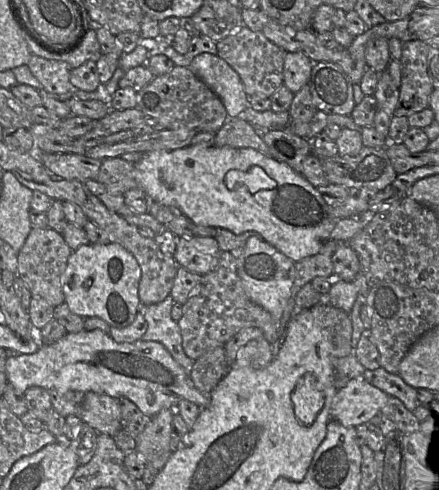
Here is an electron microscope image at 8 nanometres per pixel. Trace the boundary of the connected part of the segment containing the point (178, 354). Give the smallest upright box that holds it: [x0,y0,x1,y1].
[139,295,194,374]

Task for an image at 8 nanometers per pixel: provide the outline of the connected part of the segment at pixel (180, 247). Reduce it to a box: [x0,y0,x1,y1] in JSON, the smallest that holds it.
[172,237,220,276]

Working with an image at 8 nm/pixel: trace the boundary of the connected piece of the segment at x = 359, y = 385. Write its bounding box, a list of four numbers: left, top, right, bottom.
[330,376,388,427]

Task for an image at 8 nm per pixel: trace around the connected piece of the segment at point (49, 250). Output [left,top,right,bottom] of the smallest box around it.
[18,227,72,307]

